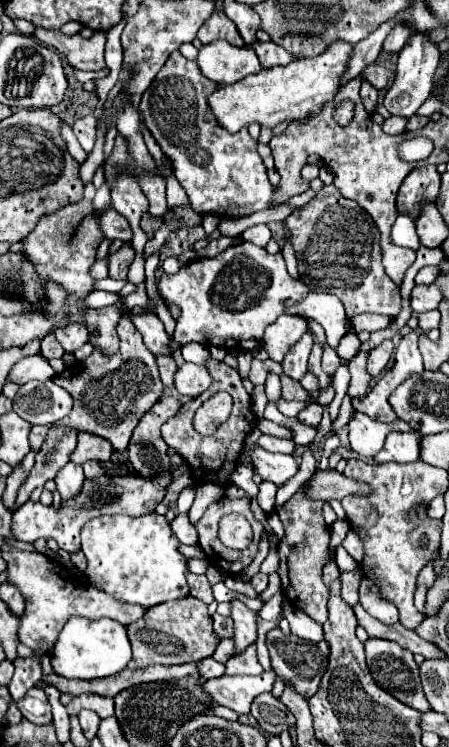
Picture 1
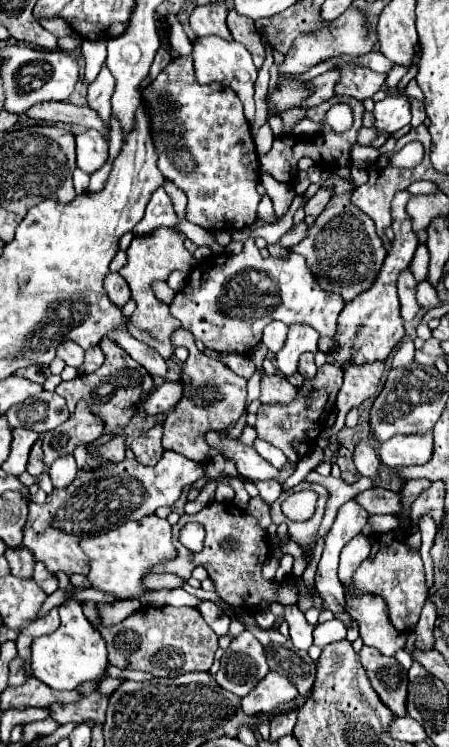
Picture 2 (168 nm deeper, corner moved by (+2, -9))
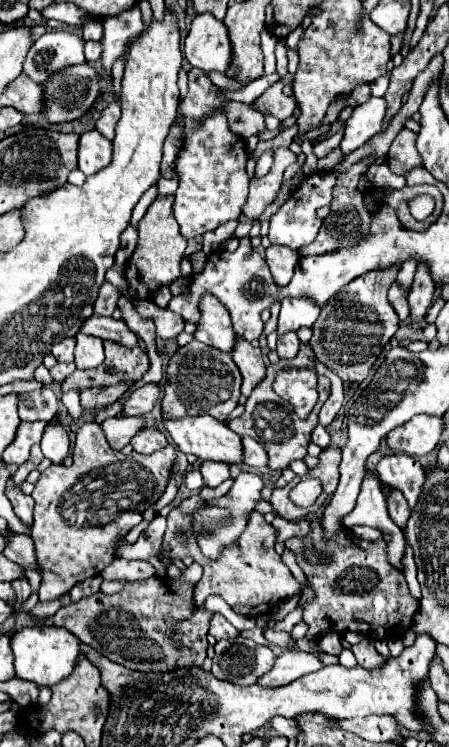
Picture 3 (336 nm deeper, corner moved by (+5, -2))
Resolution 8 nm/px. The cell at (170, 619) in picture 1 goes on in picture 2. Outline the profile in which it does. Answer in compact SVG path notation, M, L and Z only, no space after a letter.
M81 603L87 621L101 633L107 643L107 659L119 669L147 671L155 677L177 677L189 671L209 671L217 651L217 635L205 623L195 607L141 607L117 625L103 625L97 603Z

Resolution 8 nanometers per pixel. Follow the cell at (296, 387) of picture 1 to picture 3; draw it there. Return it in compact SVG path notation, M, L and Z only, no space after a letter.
M238 340L236 348L232 352L232 358L236 362L236 366L242 372L242 394L250 396L252 388L258 386L262 382L262 376L266 374L266 362L264 356L260 352L260 348L252 348L250 342L246 340Z

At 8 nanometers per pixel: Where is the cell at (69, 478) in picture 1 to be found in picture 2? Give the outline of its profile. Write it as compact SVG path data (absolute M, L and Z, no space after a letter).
M63 455L59 459L55 459L49 467L49 475L53 481L53 487L69 487L69 483L75 479L77 475L77 465L75 465L75 457L73 455Z

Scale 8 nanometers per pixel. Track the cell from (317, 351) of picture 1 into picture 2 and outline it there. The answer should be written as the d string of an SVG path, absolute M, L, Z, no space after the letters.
M305 353L299 357L299 369L297 369L305 379L307 377L313 377L317 373L317 367L315 367L315 361L313 361L313 355L311 353Z

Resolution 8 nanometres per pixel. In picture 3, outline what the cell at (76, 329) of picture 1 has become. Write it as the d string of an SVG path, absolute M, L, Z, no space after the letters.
M64 338L58 344L54 344L52 354L56 356L58 362L74 362L74 344L76 344L74 338Z

